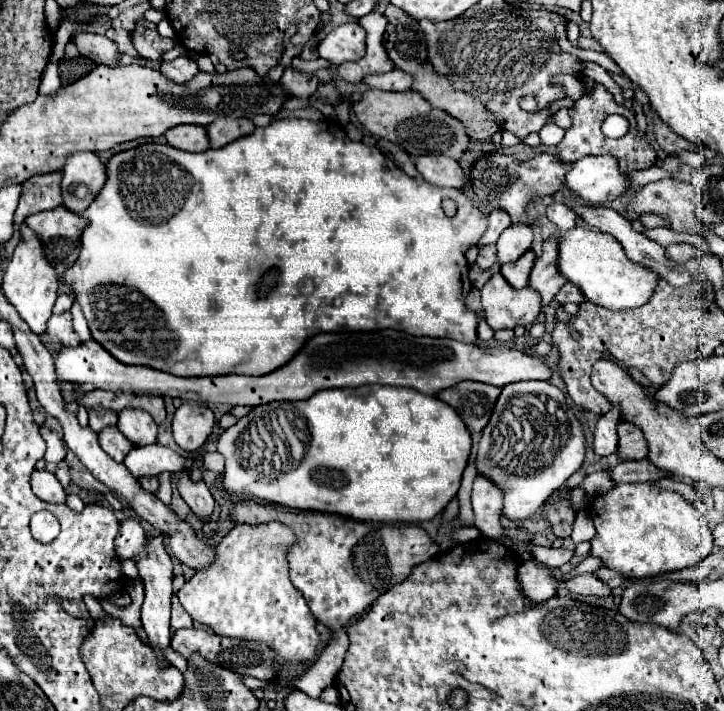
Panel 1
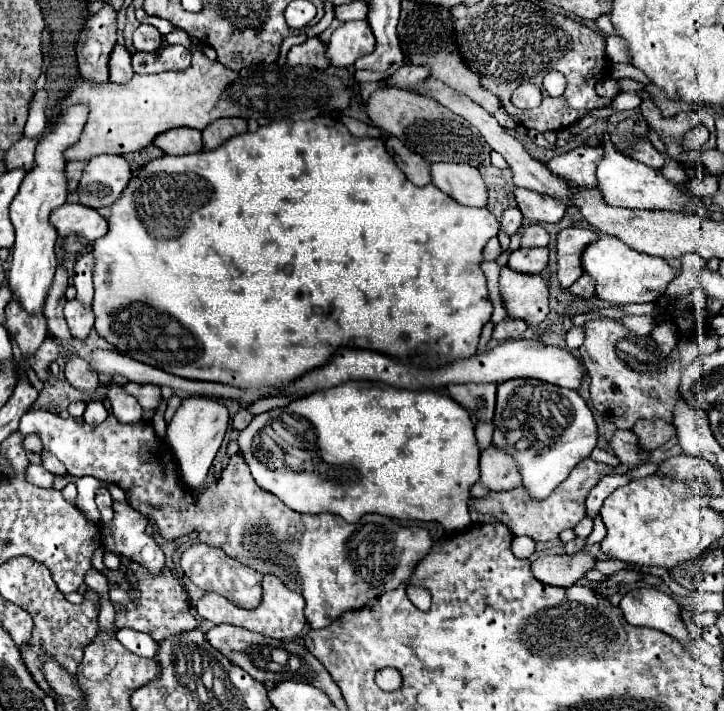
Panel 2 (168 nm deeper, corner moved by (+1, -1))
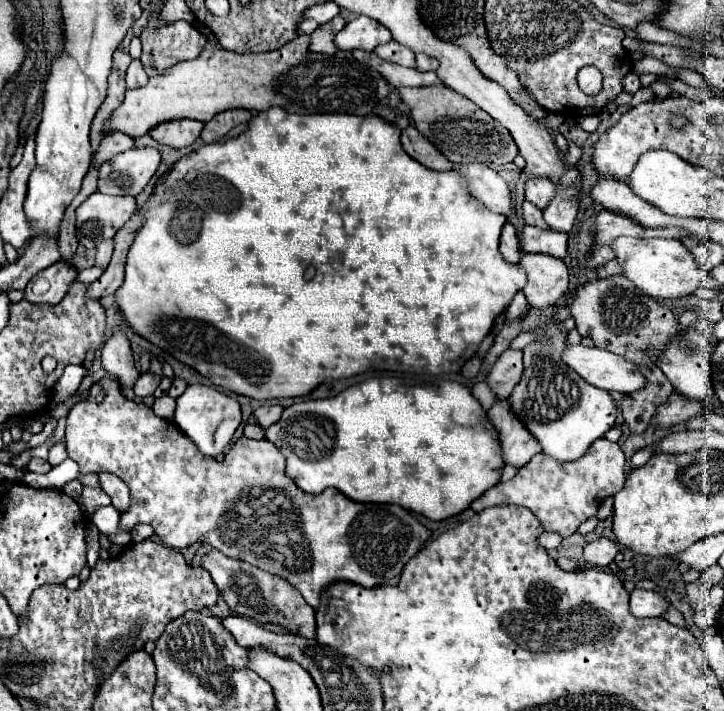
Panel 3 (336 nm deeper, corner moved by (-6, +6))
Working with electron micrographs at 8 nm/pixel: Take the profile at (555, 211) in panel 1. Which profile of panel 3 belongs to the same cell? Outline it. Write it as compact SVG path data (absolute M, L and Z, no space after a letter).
M531 177L525 183L525 199L545 211L547 205L555 199L555 185L543 177Z

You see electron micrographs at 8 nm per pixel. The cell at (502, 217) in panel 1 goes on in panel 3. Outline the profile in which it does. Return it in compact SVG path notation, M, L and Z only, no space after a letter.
M523 201L523 205L521 205L521 215L523 215L525 225L535 225L535 227L547 229L547 223L543 221L543 213L541 213L539 209L535 209L535 205L531 205L529 201Z

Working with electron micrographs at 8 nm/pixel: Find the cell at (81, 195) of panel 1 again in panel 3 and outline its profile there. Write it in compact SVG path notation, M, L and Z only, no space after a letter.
M129 149L99 167L97 191L107 195L137 195L157 171L161 155L157 149Z

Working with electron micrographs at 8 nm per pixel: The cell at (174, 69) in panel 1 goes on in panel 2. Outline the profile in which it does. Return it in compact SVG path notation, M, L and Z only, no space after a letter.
M174 44L174 46L160 46L156 52L134 52L132 54L132 68L136 74L156 74L166 70L184 70L190 66L192 53L190 50Z

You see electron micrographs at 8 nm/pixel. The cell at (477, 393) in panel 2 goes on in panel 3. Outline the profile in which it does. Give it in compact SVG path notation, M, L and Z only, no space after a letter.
M507 349L487 373L487 385L497 399L507 399L511 395L513 385L517 385L521 373L523 373L521 351Z

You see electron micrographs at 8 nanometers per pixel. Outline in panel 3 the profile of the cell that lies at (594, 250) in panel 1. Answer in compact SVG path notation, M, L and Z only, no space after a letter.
M619 237L613 241L611 245L615 259L619 261L619 265L623 267L623 275L635 283L635 287L653 297L653 299L679 299L685 295L691 295L697 291L697 287L703 283L705 273L697 267L693 255L689 253L689 249L679 241L679 239L631 239L631 237Z

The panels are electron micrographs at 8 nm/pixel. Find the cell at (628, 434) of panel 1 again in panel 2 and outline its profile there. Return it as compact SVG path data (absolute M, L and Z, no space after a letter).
M638 420L634 434L638 436L644 450L656 450L676 434L676 428L666 420Z

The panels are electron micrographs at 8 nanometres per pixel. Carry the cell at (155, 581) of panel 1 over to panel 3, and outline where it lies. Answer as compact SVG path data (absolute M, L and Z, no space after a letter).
M99 473L99 483L103 487L103 491L111 497L111 505L119 511L125 513L131 507L131 491L127 487L125 481L121 481L117 475L113 473Z

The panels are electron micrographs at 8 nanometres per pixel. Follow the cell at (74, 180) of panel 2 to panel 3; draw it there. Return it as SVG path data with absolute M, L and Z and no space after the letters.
M115 133L115 135L105 135L95 151L95 157L91 159L91 165L95 163L95 167L99 167L101 163L105 163L111 155L133 149L135 141L131 141L131 137L123 135L123 133Z

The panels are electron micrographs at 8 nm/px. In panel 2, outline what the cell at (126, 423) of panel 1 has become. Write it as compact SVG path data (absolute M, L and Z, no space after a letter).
M112 386L106 396L108 396L110 404L112 404L114 416L116 416L120 422L126 422L126 424L144 422L140 404L136 402L134 396L128 396L120 386Z

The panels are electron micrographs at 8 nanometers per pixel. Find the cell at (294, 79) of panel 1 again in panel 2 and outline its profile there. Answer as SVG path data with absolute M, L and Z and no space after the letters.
M318 36L306 38L302 44L292 46L286 60L290 66L306 64L306 66L314 66L320 70L328 68L328 64L330 64L330 60L326 58L326 44Z

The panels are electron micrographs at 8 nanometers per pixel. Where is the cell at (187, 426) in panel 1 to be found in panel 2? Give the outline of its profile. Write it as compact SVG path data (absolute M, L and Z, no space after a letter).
M190 396L190 398L182 400L176 414L168 422L166 440L168 440L172 452L174 452L174 456L178 460L182 482L190 490L194 490L194 492L202 490L202 486L206 482L206 474L208 474L208 470L212 466L212 460L214 460L222 440L224 440L228 420L230 420L228 410L218 400L204 398L204 396Z

